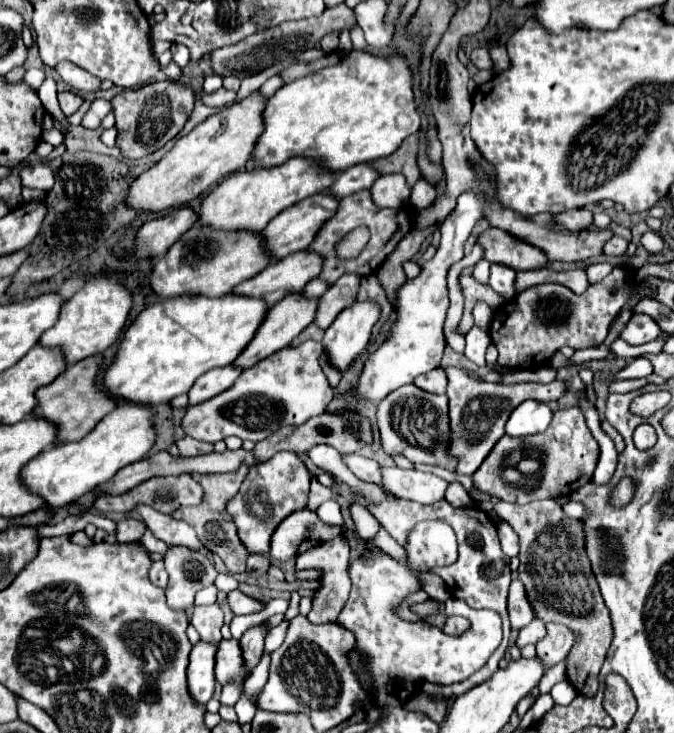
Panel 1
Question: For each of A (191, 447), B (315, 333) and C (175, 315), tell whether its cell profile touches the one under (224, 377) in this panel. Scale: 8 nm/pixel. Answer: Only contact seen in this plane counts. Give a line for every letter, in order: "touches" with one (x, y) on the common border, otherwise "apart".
A: apart
B: apart
C: touches (204, 373)

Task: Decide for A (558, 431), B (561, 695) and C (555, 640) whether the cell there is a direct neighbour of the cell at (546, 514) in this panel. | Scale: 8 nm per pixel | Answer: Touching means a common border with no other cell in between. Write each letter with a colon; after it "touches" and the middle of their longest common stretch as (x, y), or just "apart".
A: touches (525, 503)
B: touches (572, 687)
C: touches (569, 630)

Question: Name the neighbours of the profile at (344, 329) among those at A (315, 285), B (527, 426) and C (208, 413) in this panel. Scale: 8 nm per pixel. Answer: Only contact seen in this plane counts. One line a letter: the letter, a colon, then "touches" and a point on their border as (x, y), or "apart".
A: apart
B: apart
C: touches (322, 347)

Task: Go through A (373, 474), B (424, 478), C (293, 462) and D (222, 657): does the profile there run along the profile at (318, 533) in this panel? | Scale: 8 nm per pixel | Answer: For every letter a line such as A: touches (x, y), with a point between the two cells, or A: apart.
A: apart
B: apart
C: touches (281, 523)
D: apart

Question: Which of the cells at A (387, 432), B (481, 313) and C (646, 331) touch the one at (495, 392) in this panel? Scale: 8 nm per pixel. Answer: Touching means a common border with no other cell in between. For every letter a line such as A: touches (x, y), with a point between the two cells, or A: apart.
A: touches (449, 434)
B: apart
C: apart

